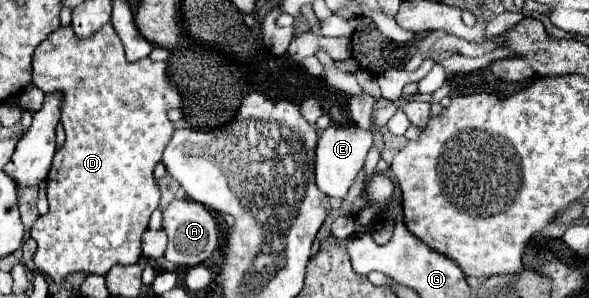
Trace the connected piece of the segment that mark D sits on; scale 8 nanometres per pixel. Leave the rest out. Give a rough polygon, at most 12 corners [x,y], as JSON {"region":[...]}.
{"region":[[108,23],[58,27],[32,83],[64,93],[52,281],[138,263],[152,171],[182,105],[168,63],[128,63]]}

